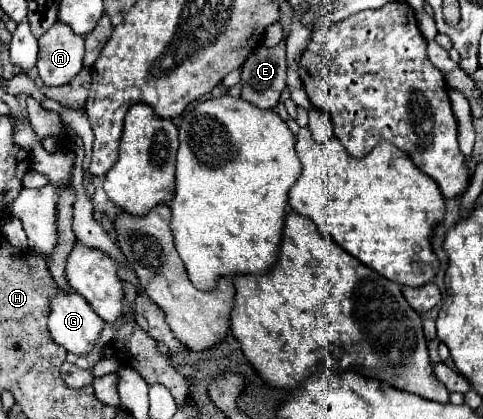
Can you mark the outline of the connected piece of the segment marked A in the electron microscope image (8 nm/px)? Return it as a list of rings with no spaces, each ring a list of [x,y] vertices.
[[[56,21],[38,39],[38,73],[46,85],[66,85],[82,69],[84,37]]]

